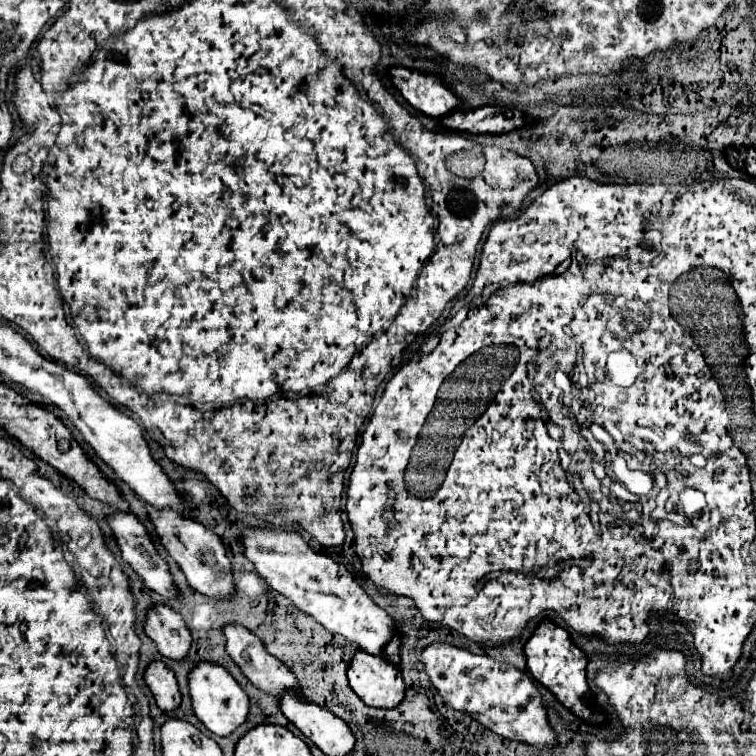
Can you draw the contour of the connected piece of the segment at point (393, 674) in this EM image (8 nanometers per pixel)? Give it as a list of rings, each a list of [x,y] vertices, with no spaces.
[[[394,637],[394,641],[390,641],[390,645],[386,647],[386,657],[388,659],[380,659],[380,657],[368,657],[368,653],[362,653],[358,651],[354,655],[354,661],[348,669],[348,681],[350,681],[350,687],[352,691],[370,707],[380,707],[380,709],[394,709],[402,703],[404,699],[404,681],[400,677],[400,671],[398,671],[398,661],[400,661],[400,641],[402,637]]]

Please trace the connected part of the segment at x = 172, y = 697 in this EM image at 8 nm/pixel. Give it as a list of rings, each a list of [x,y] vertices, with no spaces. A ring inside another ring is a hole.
[[[154,661],[146,669],[144,679],[146,679],[146,685],[150,687],[150,691],[154,693],[158,707],[164,713],[170,713],[170,711],[180,707],[182,695],[180,695],[180,689],[176,685],[176,677],[162,661]]]

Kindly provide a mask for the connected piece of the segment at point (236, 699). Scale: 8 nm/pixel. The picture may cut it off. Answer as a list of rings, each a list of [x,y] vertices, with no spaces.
[[[198,663],[196,669],[192,669],[190,673],[190,695],[192,695],[192,705],[194,705],[194,713],[196,717],[206,725],[208,731],[226,737],[230,735],[234,729],[238,729],[248,715],[248,695],[242,691],[242,687],[236,683],[236,679],[222,667],[216,663]]]

